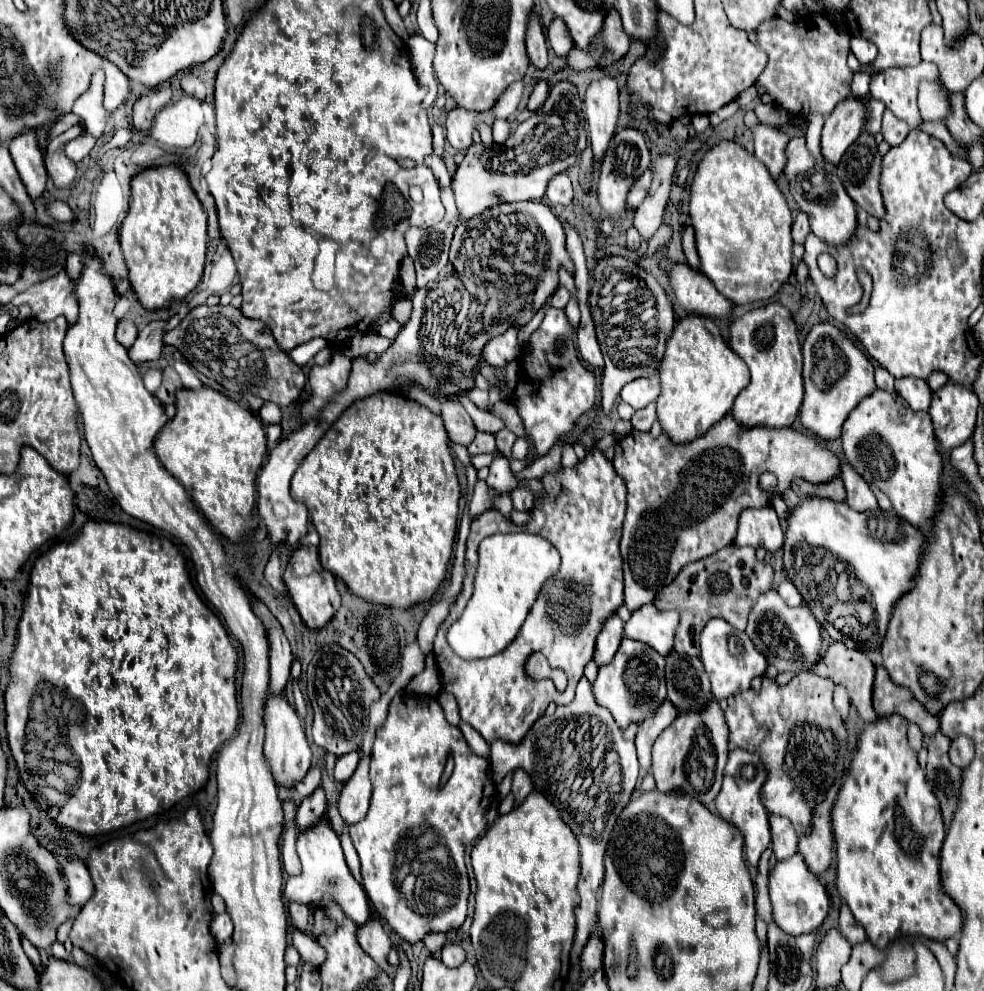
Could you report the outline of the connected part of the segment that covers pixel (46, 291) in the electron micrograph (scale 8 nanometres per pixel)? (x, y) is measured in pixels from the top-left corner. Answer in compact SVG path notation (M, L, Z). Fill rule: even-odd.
M65 272L43 280L18 294L10 302L13 306L27 304L32 317L41 322L51 322L57 316L65 316L69 324L77 318L77 302L73 300L73 282Z

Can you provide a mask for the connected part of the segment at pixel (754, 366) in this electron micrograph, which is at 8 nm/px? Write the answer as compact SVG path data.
M777 302L751 310L731 324L729 346L741 356L751 372L751 382L733 404L733 418L743 426L789 428L803 402L803 356L791 314Z

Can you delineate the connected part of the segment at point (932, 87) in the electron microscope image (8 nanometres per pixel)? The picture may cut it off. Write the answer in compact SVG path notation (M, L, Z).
M921 82L919 88L919 112L923 116L923 120L927 122L935 122L935 120L943 120L947 116L947 102L943 98L941 92L941 82Z

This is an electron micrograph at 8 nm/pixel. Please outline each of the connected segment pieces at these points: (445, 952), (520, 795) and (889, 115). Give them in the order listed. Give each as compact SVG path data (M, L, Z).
M445 944L441 950L441 960L445 962L445 966L457 968L457 966L461 966L461 962L467 960L467 954L459 944Z
M515 772L513 774L513 784L511 784L515 804L521 804L529 796L531 790L533 790L533 784L531 784L529 776L525 776L525 772Z
M885 110L883 114L883 138L887 144L891 146L897 146L901 144L909 134L909 128L905 128L905 124L901 124L901 120L897 120L893 116L893 112Z

